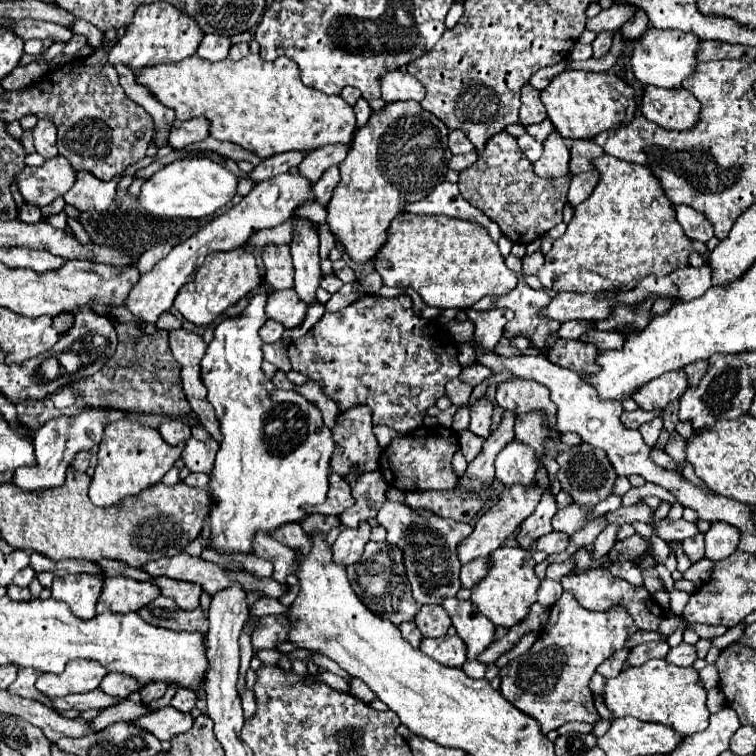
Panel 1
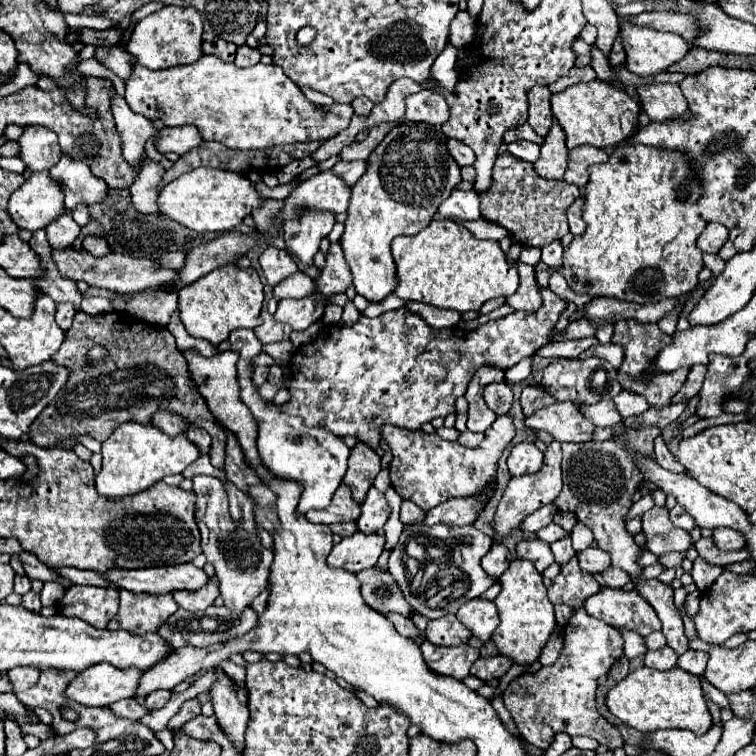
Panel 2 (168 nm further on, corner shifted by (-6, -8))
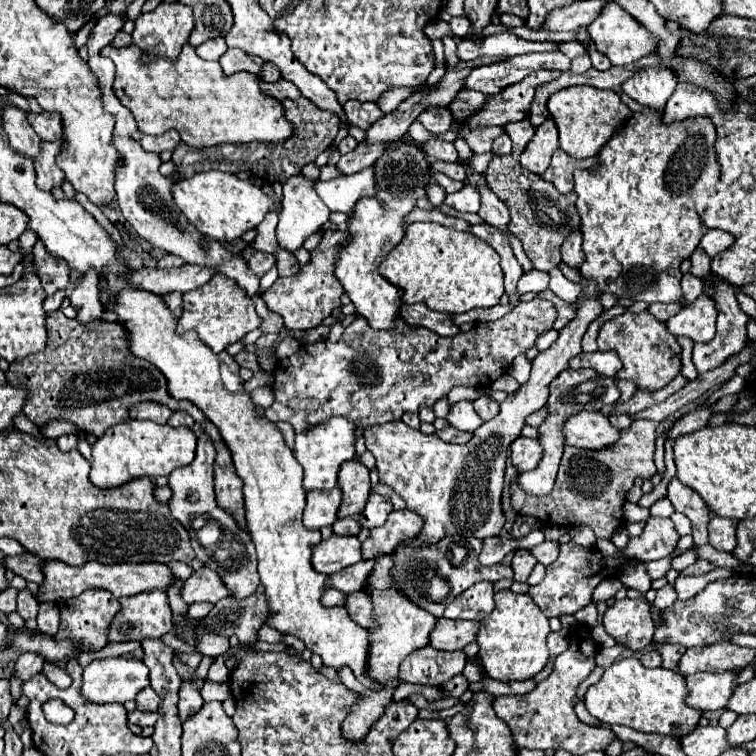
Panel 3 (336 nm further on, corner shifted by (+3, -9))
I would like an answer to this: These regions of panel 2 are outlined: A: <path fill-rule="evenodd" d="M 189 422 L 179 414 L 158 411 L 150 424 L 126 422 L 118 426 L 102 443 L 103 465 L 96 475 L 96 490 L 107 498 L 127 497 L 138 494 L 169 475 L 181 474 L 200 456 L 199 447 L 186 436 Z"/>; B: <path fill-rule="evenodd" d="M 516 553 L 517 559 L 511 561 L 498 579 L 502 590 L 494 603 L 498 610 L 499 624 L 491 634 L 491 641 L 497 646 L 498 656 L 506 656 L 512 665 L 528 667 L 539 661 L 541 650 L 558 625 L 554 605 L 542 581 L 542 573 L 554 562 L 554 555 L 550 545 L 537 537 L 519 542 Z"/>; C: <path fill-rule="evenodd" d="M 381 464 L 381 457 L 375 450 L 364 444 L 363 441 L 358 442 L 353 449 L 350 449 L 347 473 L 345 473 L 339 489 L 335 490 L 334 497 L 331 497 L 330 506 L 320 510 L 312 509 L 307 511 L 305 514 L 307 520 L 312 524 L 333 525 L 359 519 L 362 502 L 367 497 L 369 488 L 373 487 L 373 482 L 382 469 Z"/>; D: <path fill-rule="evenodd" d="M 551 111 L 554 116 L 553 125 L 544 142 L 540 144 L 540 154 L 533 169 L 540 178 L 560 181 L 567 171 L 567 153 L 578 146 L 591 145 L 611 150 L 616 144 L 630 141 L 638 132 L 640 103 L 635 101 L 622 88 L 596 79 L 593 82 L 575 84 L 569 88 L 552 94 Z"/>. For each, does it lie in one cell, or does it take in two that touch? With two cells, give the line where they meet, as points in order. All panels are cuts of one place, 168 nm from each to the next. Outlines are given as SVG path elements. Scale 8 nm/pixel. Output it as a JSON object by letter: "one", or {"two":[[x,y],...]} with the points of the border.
{"A":{"two":[[151,423],[171,436],[176,436],[179,433],[185,434]]},"B":{"two":[[517,559],[530,561],[541,573]]},"C":{"two":[[341,483],[348,487],[351,496],[360,505]]},"D":{"two":[[554,121],[564,131],[565,144],[568,150]]}}

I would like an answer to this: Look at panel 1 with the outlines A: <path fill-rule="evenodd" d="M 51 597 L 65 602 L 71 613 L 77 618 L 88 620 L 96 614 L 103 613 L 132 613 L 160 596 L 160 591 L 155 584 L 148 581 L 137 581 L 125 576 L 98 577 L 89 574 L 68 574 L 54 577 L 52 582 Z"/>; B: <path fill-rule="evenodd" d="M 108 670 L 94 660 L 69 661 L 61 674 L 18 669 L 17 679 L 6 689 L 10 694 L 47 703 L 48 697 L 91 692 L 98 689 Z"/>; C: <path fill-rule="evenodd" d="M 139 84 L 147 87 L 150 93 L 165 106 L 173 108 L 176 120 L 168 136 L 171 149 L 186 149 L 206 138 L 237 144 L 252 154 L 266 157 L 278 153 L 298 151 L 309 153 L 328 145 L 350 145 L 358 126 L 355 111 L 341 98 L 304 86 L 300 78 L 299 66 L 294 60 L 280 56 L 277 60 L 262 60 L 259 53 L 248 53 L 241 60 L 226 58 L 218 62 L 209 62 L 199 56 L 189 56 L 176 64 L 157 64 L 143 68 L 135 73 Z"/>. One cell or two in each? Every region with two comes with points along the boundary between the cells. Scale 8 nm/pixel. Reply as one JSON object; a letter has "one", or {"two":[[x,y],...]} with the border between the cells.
{"A":{"two":[[102,577],[100,593],[95,602],[96,613]]},"B":{"two":[[41,673],[35,680],[35,686],[47,697]]},"C":{"two":[[176,120],[202,116],[209,123],[210,136]]}}

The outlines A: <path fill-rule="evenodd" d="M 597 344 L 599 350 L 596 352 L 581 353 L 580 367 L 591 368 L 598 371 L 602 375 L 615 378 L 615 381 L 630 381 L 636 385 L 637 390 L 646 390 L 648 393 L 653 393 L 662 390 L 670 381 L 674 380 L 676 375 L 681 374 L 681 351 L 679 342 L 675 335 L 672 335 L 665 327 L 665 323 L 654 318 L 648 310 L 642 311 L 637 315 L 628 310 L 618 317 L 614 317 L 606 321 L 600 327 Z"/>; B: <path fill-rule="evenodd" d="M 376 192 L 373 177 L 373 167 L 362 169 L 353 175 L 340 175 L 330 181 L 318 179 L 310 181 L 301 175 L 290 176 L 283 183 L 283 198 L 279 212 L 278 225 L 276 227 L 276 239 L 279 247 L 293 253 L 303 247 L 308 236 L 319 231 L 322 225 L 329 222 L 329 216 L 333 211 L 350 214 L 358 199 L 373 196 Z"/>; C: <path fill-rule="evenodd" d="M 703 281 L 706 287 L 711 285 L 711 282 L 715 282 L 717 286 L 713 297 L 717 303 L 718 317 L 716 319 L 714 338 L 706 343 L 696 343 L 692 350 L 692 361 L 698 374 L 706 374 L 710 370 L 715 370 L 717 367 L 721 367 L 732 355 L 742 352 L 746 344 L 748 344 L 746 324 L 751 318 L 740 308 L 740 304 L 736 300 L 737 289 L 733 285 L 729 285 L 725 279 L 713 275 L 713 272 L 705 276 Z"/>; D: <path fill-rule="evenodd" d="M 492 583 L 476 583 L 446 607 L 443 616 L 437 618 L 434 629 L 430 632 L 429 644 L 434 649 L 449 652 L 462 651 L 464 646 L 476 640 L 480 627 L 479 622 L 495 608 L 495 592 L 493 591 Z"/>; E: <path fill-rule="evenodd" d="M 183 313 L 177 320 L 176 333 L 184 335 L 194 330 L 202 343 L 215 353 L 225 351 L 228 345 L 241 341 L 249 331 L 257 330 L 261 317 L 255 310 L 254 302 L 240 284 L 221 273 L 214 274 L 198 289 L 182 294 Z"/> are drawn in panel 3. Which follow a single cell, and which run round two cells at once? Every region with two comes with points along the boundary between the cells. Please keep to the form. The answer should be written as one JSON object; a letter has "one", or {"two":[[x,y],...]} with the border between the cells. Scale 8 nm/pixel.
{"A":{"two":[[598,350],[613,350],[617,354],[621,366],[614,374],[615,377]]},"B":{"two":[[315,182],[313,190],[330,212]]},"C":"one","D":{"two":[[442,616],[460,619],[478,622]]},"E":"one"}

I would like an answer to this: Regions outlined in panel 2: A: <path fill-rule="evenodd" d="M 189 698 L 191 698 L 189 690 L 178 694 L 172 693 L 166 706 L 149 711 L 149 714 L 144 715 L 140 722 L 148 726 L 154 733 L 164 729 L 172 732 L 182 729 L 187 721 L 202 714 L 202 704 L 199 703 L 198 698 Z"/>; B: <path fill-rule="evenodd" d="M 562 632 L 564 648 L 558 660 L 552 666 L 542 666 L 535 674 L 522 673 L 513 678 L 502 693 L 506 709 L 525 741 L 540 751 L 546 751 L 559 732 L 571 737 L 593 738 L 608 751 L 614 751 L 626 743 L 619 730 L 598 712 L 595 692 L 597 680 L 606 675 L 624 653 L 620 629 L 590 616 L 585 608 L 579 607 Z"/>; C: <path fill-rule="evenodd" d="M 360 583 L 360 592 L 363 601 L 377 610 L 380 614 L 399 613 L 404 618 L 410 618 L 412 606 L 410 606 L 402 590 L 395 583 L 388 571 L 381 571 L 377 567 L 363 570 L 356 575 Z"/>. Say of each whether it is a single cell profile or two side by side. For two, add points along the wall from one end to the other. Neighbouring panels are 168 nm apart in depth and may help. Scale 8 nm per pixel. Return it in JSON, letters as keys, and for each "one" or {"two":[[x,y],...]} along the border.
{"A":{"two":[[189,699],[168,720],[166,728]]},"B":"one","C":"one"}

